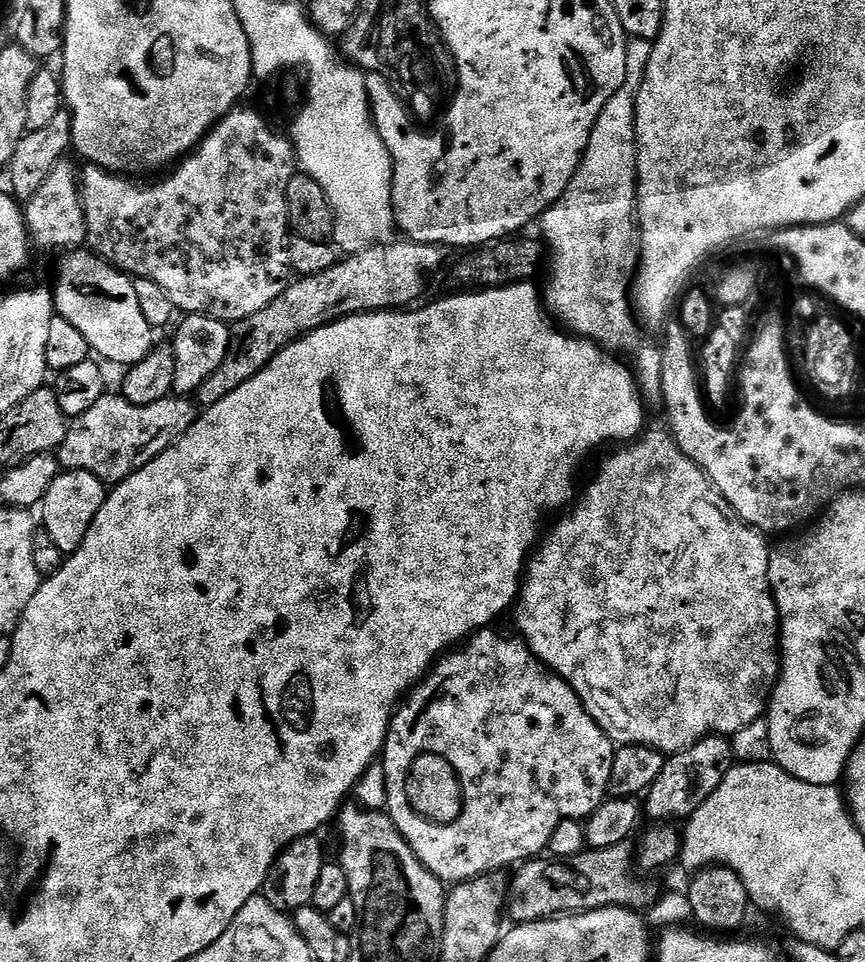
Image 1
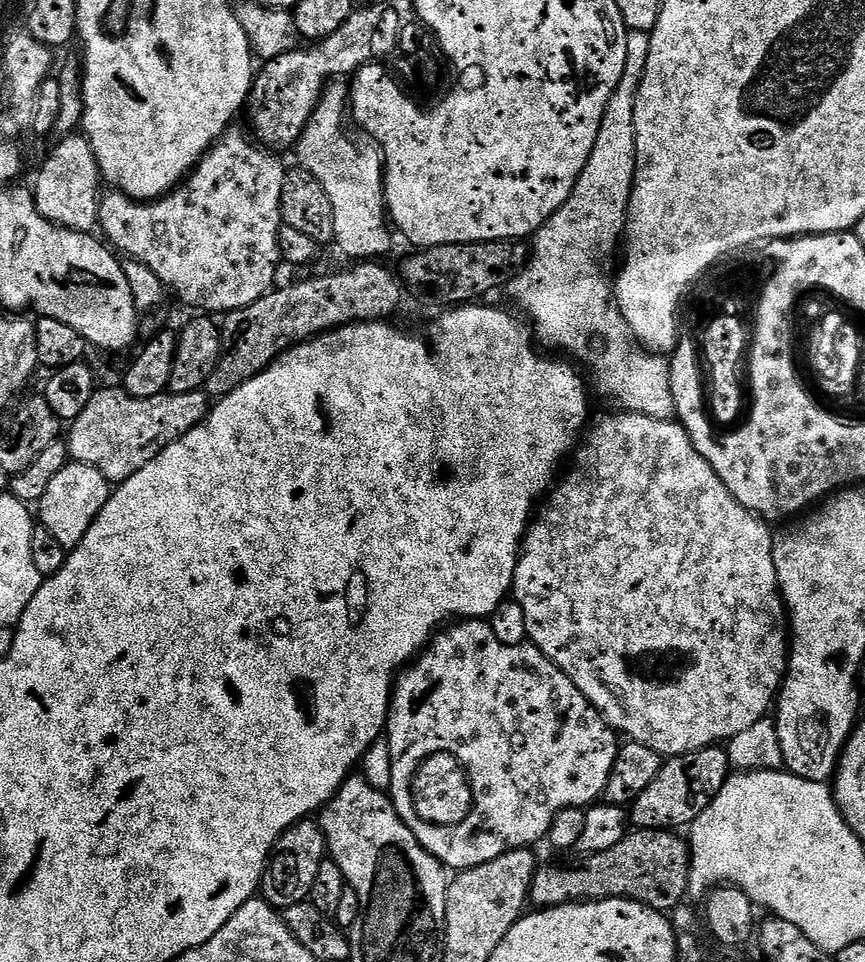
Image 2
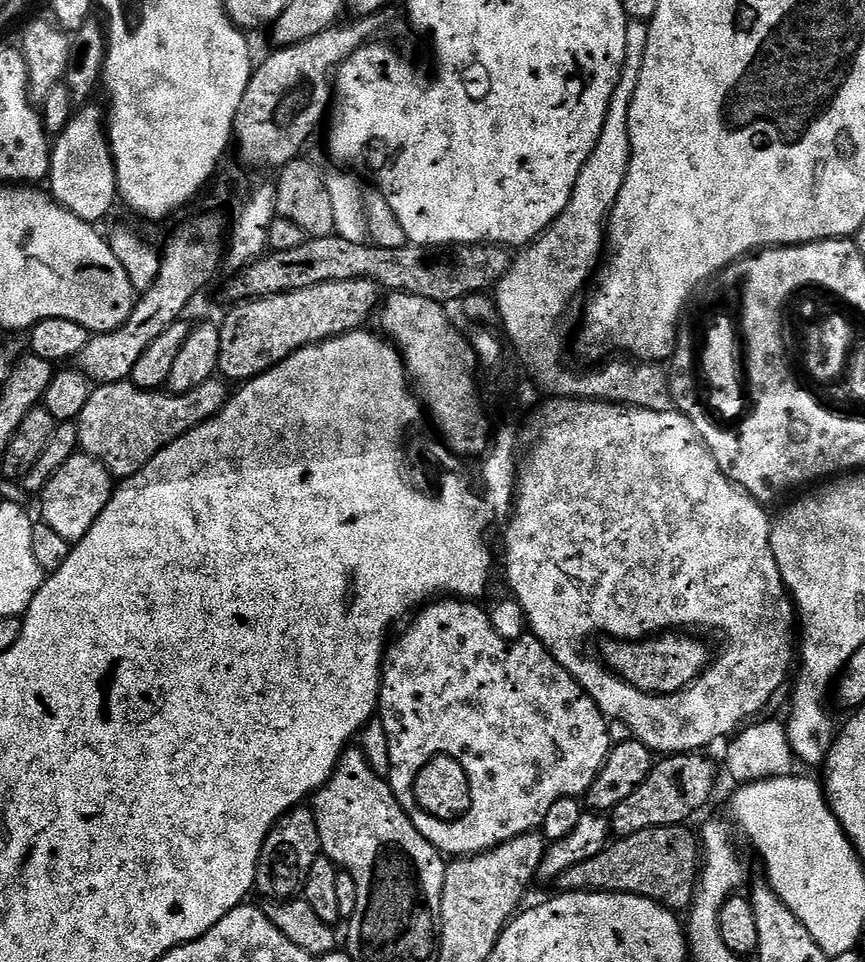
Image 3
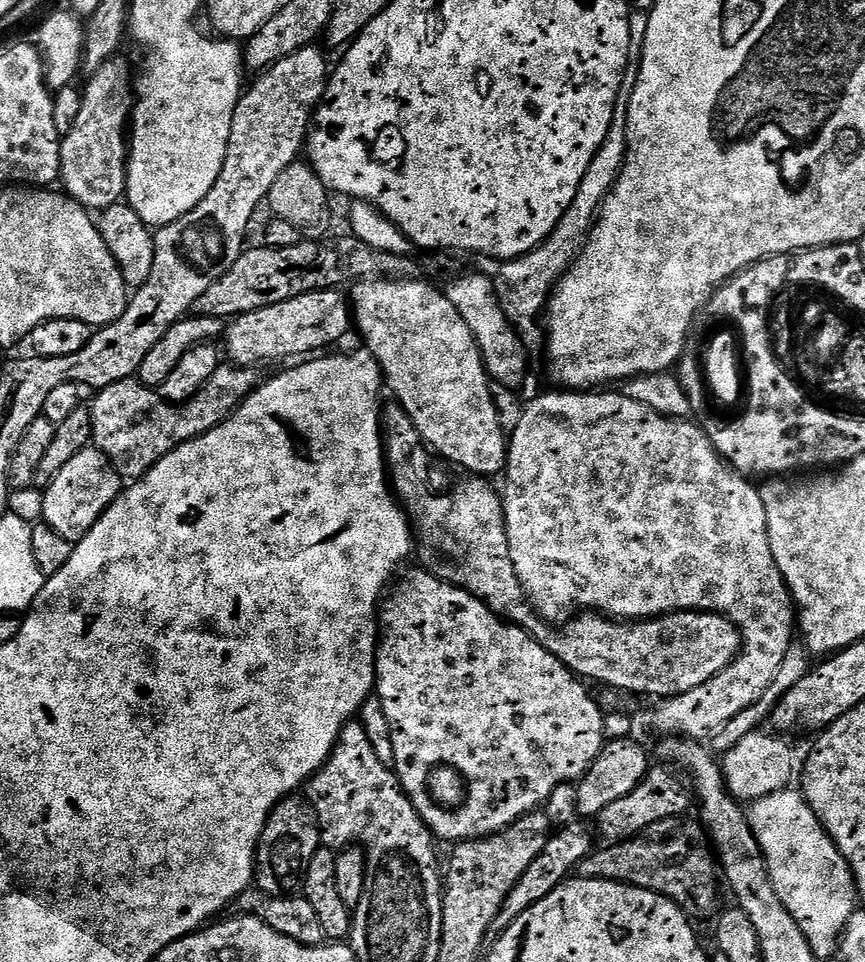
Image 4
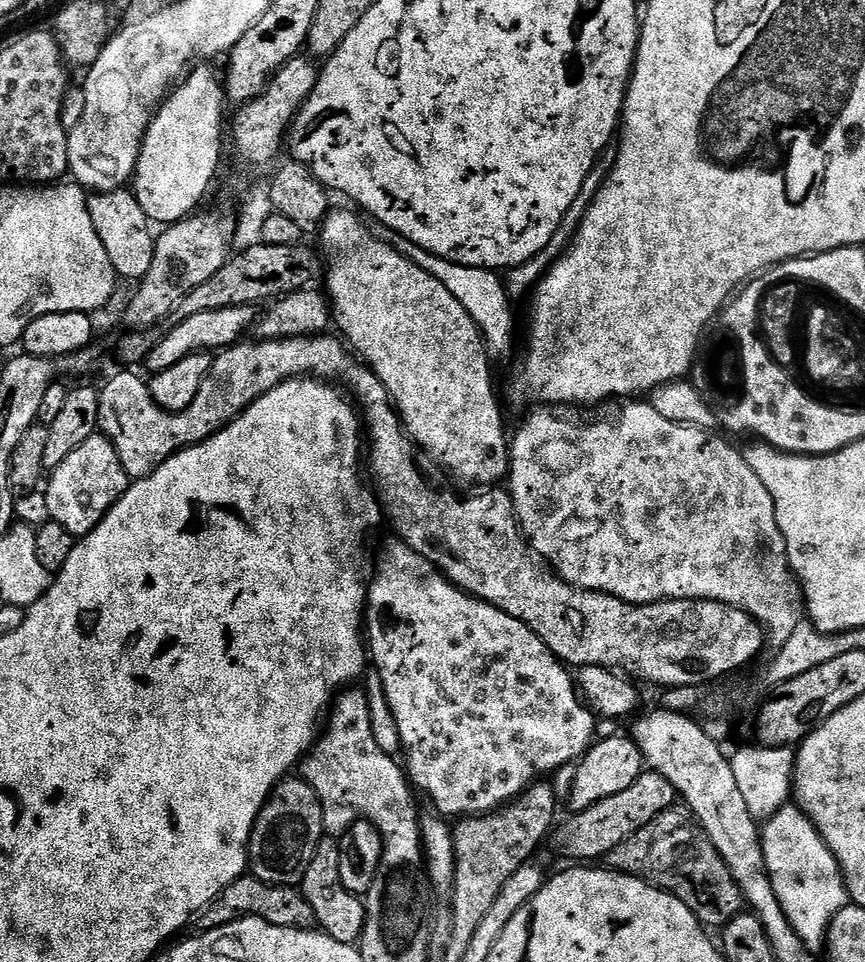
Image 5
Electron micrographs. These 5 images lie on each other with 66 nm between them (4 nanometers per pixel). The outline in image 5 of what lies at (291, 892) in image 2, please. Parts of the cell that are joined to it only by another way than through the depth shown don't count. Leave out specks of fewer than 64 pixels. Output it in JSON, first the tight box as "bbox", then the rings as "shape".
{"bbox":[248,778,325,888],"shape":[[[285,778],[272,789],[252,827],[248,843],[251,875],[274,886],[294,888],[304,883],[306,866],[314,858],[321,840],[325,839],[324,807],[318,794],[302,778]]]}

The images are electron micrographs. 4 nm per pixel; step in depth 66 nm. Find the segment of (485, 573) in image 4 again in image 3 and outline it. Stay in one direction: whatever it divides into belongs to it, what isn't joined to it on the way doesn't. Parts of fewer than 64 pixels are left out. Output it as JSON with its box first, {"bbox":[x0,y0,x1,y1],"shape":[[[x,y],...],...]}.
{"bbox":[599,630,710,696],"shape":[[[669,630],[637,641],[608,638],[603,641],[599,655],[611,671],[639,692],[649,692],[651,696],[669,696],[693,684],[710,663],[707,646],[692,636],[695,635]]]}

